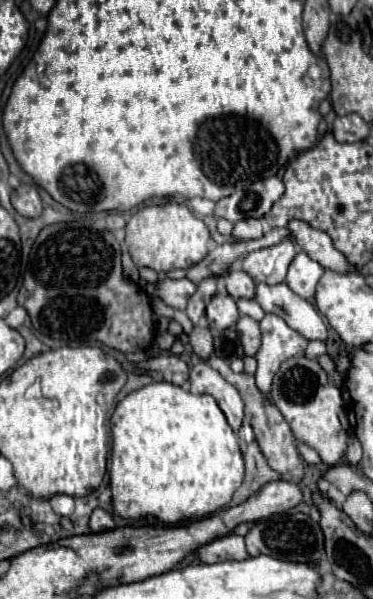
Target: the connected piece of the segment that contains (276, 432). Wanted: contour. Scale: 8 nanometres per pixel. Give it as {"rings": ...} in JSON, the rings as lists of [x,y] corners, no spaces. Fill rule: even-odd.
{"rings":[[[211,356],[211,358],[207,360],[207,364],[209,364],[211,368],[215,368],[229,384],[233,384],[233,386],[239,390],[239,394],[241,394],[241,398],[243,398],[243,402],[245,402],[245,420],[253,426],[255,438],[257,438],[257,442],[259,442],[259,446],[261,446],[261,452],[263,452],[263,456],[267,458],[269,466],[271,466],[273,470],[281,472],[283,476],[287,476],[291,482],[299,482],[301,476],[303,476],[303,462],[301,462],[301,456],[299,456],[297,446],[295,446],[295,436],[293,436],[289,424],[285,422],[283,414],[279,414],[277,406],[271,402],[271,398],[269,398],[267,394],[263,394],[263,392],[255,386],[255,378],[253,378],[253,376],[249,376],[249,374],[235,374],[235,372],[229,368],[229,364],[223,362],[221,358]]]}

